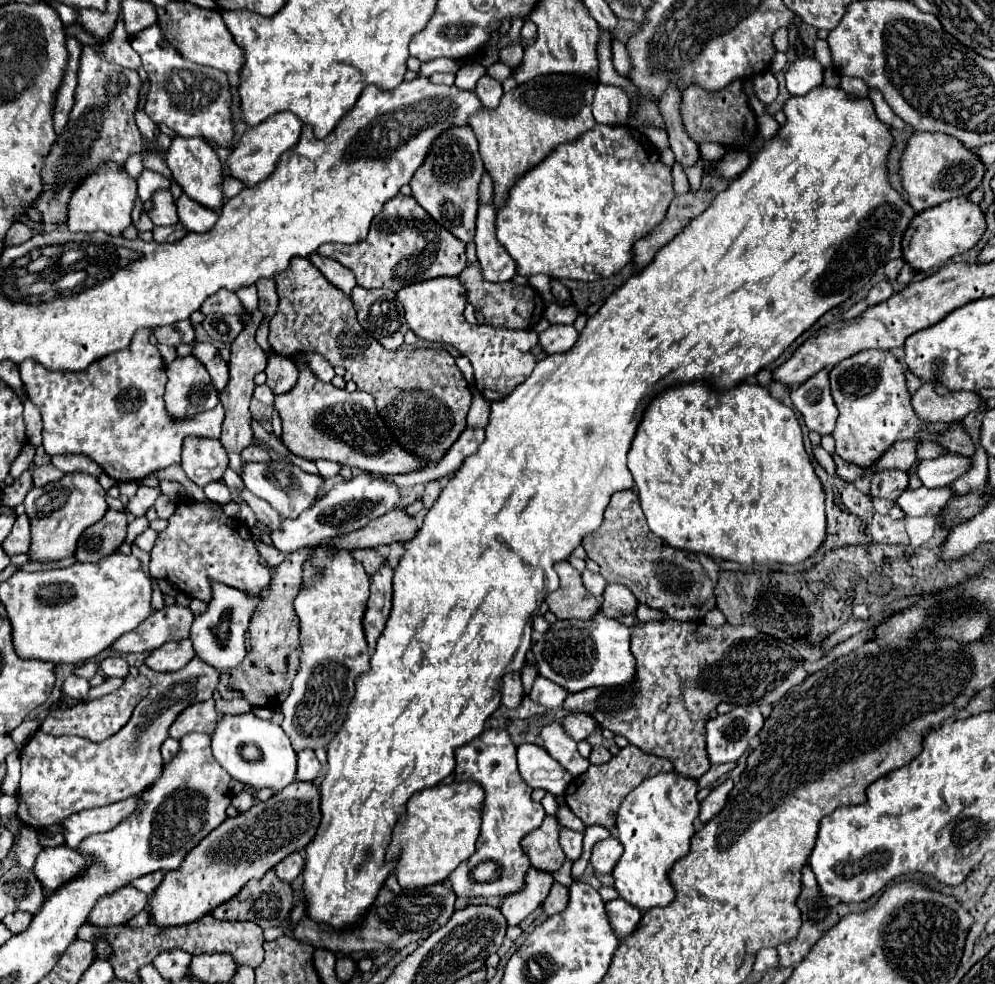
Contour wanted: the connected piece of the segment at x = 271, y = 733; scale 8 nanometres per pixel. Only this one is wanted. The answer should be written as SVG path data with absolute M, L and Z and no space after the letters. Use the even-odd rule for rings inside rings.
M254 713L244 715L222 715L214 735L212 735L212 751L216 761L230 773L232 779L260 791L264 787L274 793L282 791L294 781L296 775L296 751L292 749L290 739L282 731L278 723L258 719ZM256 745L260 749L260 759L246 759L244 747Z

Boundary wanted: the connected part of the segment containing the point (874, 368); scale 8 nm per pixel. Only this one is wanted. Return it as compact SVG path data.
M864 351L856 353L856 357L848 357L832 367L830 371L830 383L832 383L832 397L836 401L836 407L840 411L836 429L832 431L832 437L836 441L836 453L858 467L874 465L896 441L914 439L928 423L924 423L912 409L910 403L910 391L904 377L904 367L890 351Z

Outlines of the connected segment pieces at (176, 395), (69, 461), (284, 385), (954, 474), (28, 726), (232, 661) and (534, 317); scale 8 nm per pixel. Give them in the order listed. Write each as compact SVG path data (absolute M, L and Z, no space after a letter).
M178 357L168 367L166 409L174 417L188 417L218 405L218 391L206 367L194 357Z
M58 455L58 457L52 457L52 465L56 465L62 473L86 471L86 473L92 473L94 477L100 477L102 473L102 467L84 455Z
M274 355L274 357L270 357L266 375L268 375L266 385L272 389L274 395L280 395L280 393L286 393L288 389L292 389L292 385L298 379L298 369L294 367L294 363L288 357Z
M946 453L936 459L924 459L916 467L916 475L920 477L924 487L946 487L960 475L968 471L972 465L972 457L964 457L958 453Z
M30 720L20 724L14 731L10 733L10 737L14 741L17 749L21 749L28 739L38 730L38 721Z
M210 581L210 587L212 587L212 599L208 601L208 609L194 619L190 639L194 643L196 655L202 661L206 661L208 665L216 667L220 673L224 673L224 669L234 669L238 665L238 661L244 659L244 653L246 653L244 633L246 633L252 613L256 611L264 593L250 595L242 589L224 585L220 581Z
M468 263L466 269L458 275L460 283L466 289L468 303L476 307L476 319L478 323L486 323L500 329L534 329L538 323L538 315L542 315L542 299L538 297L538 291L530 285L516 285L514 281L508 283L490 283L482 277L480 263Z

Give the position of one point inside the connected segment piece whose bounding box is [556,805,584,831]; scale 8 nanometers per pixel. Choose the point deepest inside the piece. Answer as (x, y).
(565, 816)

